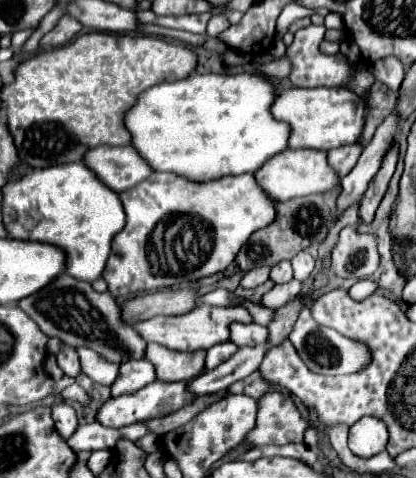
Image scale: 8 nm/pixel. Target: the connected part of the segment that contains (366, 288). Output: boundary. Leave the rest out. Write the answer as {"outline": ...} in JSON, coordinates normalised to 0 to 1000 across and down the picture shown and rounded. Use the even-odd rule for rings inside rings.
{"outline":[[[863,586],[863,590],[849,594],[834,611],[839,611],[839,619],[844,619],[849,628],[873,628],[873,623],[892,619],[892,615],[901,611],[901,603],[906,603],[906,594],[901,594],[897,586]]]}

